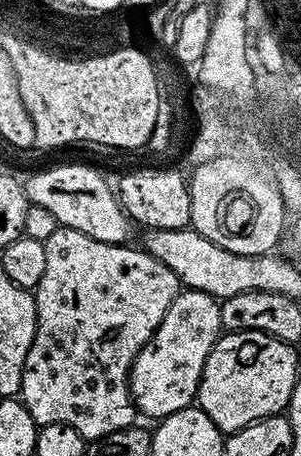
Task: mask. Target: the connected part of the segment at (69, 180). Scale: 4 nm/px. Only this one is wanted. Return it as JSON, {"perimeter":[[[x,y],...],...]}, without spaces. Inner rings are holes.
{"perimeter":[[[53,165],[50,169],[41,169],[34,177],[24,178],[25,190],[32,204],[47,207],[51,215],[55,215],[58,226],[66,225],[72,229],[83,231],[83,235],[91,235],[91,239],[99,239],[103,243],[124,245],[130,240],[131,222],[121,202],[117,200],[114,186],[105,182],[101,173],[96,173],[89,165]]]}

